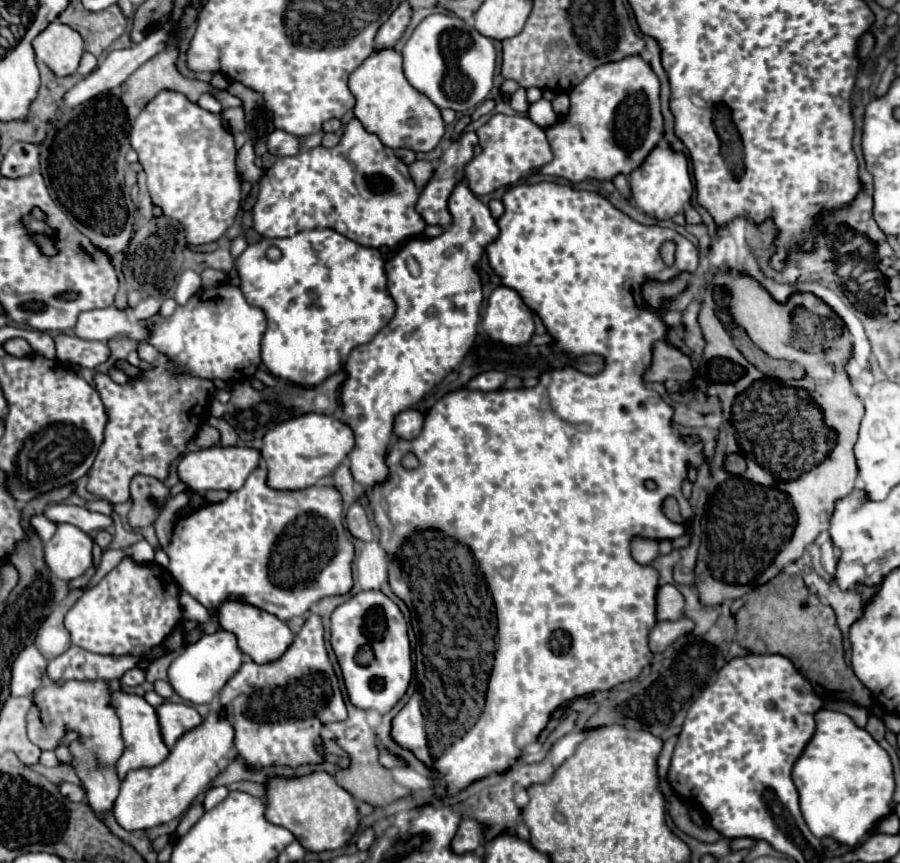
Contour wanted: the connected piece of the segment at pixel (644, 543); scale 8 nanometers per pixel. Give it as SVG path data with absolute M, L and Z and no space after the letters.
M637 536L631 542L631 554L639 564L649 564L659 554L657 542L651 538L645 538L645 536Z

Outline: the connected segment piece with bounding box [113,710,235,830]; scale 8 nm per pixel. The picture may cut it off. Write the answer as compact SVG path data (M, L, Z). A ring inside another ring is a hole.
M215 710L199 726L185 732L161 764L131 770L121 782L121 792L113 806L117 822L125 830L149 830L183 816L191 802L219 776L219 760L233 754L233 736L235 732L229 718L225 718L225 710Z

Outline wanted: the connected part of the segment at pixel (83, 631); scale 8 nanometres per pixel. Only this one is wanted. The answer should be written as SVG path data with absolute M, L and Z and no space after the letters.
M125 556L101 582L75 602L65 614L65 628L71 634L71 644L89 652L141 656L153 646L159 646L181 620L183 608L173 576L155 562L137 564L131 556Z

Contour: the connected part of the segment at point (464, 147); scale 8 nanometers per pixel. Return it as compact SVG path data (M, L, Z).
M465 132L459 140L455 140L441 156L439 166L433 172L433 178L427 182L425 190L417 200L417 212L425 218L427 224L445 224L453 222L447 200L457 184L465 182L465 164L473 158L473 148L479 138L475 132Z

